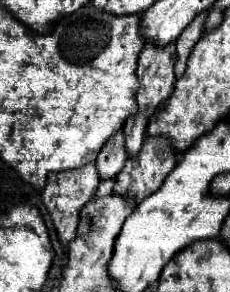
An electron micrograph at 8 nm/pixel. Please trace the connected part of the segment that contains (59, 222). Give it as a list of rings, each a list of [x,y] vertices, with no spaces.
[[[86,164],[82,168],[76,170],[68,170],[68,172],[58,172],[58,174],[50,174],[46,180],[46,186],[42,190],[42,202],[54,222],[54,228],[58,232],[60,244],[66,250],[68,242],[74,240],[76,236],[76,226],[80,220],[80,210],[84,208],[84,204],[88,204],[94,198],[94,192],[98,188],[98,174],[96,174],[96,166],[94,164]]]

